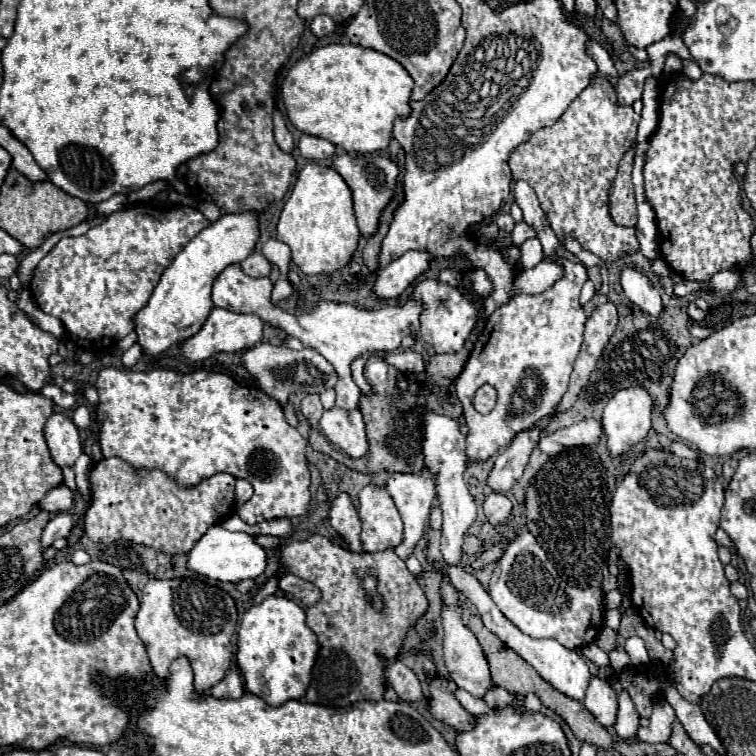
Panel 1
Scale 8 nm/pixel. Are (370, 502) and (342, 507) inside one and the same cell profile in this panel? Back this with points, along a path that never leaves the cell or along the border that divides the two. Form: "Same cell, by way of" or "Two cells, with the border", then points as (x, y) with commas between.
Two cells, with the border (357, 505), (358, 516), (360, 516), (360, 520), (362, 521), (362, 531), (359, 537), (364, 552)

